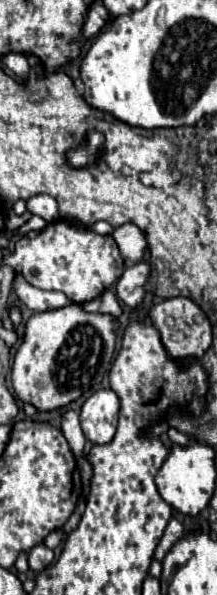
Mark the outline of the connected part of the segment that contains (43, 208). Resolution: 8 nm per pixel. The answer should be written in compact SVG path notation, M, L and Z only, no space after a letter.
M36 194L28 198L26 208L30 214L42 216L46 222L54 222L58 218L58 202L48 194Z

